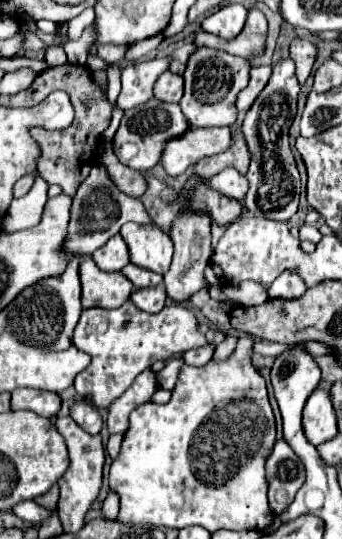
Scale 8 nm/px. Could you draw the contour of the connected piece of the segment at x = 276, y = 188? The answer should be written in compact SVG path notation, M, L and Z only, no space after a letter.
M279 60L273 66L273 74L269 84L249 108L243 120L243 136L251 154L251 166L247 172L249 190L245 196L245 206L255 210L255 216L271 218L271 220L289 220L299 206L299 192L301 192L301 178L297 170L295 156L289 146L289 128L297 114L297 94L301 86L295 78L293 60Z

